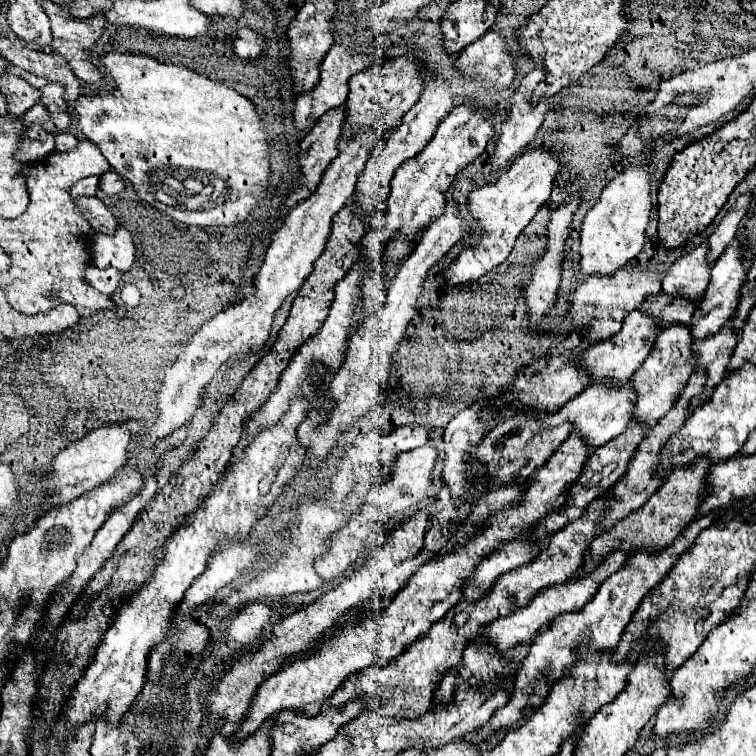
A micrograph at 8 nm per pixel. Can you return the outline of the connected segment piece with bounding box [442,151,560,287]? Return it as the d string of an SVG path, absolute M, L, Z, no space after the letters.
M524 151L516 161L510 165L510 169L490 185L484 185L468 195L468 211L472 219L478 221L480 241L474 247L468 247L466 253L460 253L444 271L442 279L444 285L456 287L462 283L478 281L482 275L492 271L496 265L506 261L510 255L514 241L522 233L522 229L532 221L532 217L538 213L538 209L548 201L552 191L552 181L556 173L560 171L558 157L546 151Z

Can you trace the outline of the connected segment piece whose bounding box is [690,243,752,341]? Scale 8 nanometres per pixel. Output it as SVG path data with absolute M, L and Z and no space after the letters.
M734 243L732 247L728 247L720 259L716 261L716 265L712 267L712 277L710 277L710 283L700 299L700 307L696 307L694 315L692 315L692 323L690 323L690 333L692 333L692 339L694 341L700 341L700 339L706 339L708 335L714 335L716 331L720 331L734 315L736 307L738 307L738 299L740 299L740 287L746 279L746 273L748 273L748 267L752 265L752 261L746 261L744 259L744 253L746 253L746 247L740 245L740 243Z

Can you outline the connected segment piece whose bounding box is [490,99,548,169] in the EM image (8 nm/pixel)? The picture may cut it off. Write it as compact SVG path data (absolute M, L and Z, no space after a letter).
M512 99L510 113L500 125L502 127L500 135L494 139L496 151L490 161L494 169L504 167L534 139L538 127L544 123L546 107L548 107L548 99L542 99L536 107L532 107L530 101L516 103L516 99Z

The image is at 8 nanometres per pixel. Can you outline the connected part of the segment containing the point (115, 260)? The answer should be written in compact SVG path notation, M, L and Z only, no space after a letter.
M118 225L112 235L102 235L102 233L92 235L90 263L94 267L106 269L110 265L118 271L128 271L132 267L136 257L136 247L134 247L132 235L120 233L120 229L126 229L126 227Z

